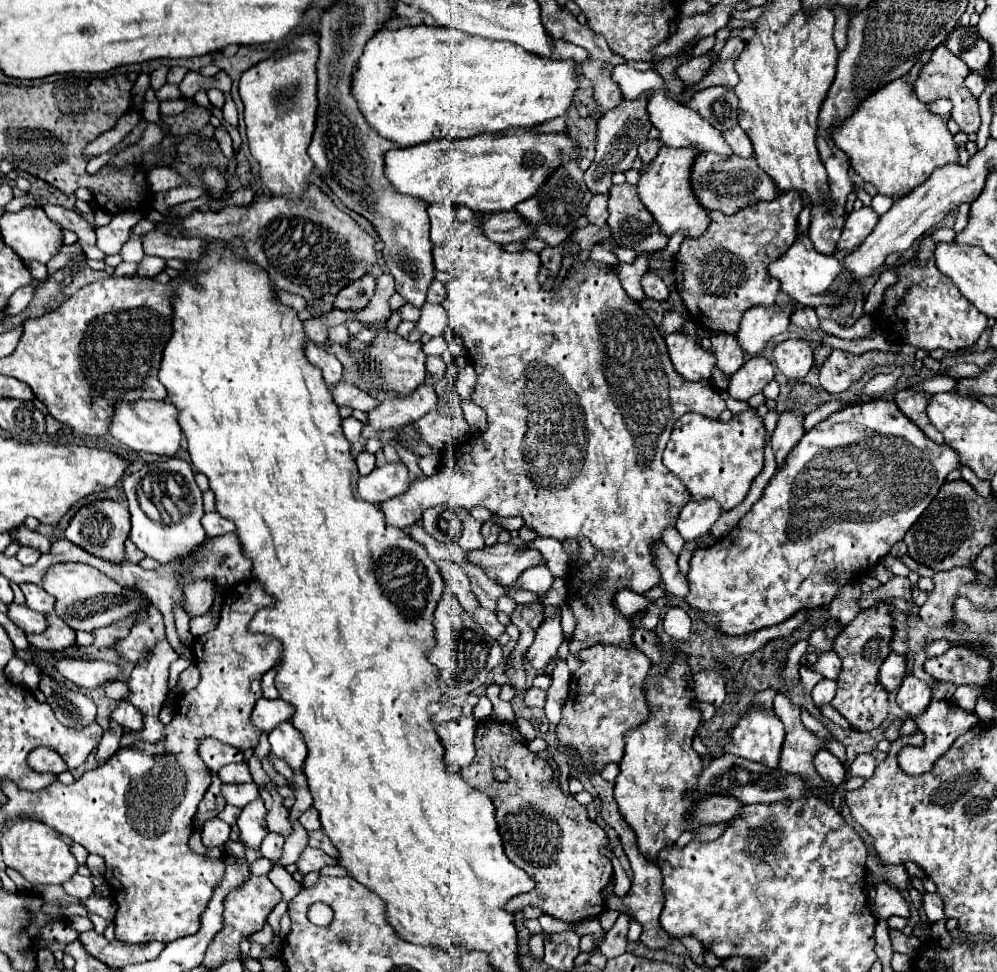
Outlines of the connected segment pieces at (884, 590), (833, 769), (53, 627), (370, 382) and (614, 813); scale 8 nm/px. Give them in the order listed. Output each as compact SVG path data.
M893 577L891 581L883 583L877 591L869 595L861 595L859 605L867 609L867 607L873 607L873 603L879 603L887 597L905 597L911 603L911 581L907 577Z
M825 749L817 751L815 757L813 757L813 765L815 765L815 771L819 773L819 777L823 777L825 783L839 785L839 783L845 781L845 767L841 765L841 761L833 753L829 753Z
M55 613L47 615L47 631L41 635L27 635L29 643L33 643L35 647L47 647L49 651L65 651L67 647L75 645L75 631L71 627L67 627L67 623L57 617Z
M377 331L375 333L375 339L371 343L367 351L369 357L373 357L377 361L377 375L375 377L369 377L367 381L363 381L363 375L361 371L351 363L349 355L347 355L347 349L339 347L339 345L331 345L331 343L325 343L323 345L329 353L333 353L345 367L345 373L343 373L343 379L349 381L349 383L355 383L359 389L363 391L377 391L377 389L385 389L385 391L395 391L395 393L403 393L403 395L409 395L413 393L425 379L425 353L421 351L421 343L415 341L415 343L409 343L407 339L399 337L397 333L385 333L385 331Z
M589 771L587 777L591 779L591 783L595 785L599 797L601 797L601 817L603 821L613 827L619 835L619 841L623 845L623 851L631 863L631 869L633 869L633 881L631 881L631 889L625 897L619 897L619 895L609 895L607 897L607 909L613 911L613 909L619 909L619 913L629 913L635 921L641 923L643 927L643 933L641 933L641 943L649 949L665 949L671 945L671 937L667 933L663 933L661 925L659 925L659 913L663 909L663 879L661 879L661 871L655 863L651 863L649 859L645 859L639 849L637 849L637 841L635 841L635 833L629 829L629 825L623 821L623 817L619 815L619 809L617 809L617 803L615 803L615 797L613 797L613 785L609 785L607 781L601 779L599 771Z

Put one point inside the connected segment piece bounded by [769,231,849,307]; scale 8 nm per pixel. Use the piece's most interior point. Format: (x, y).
(805, 275)

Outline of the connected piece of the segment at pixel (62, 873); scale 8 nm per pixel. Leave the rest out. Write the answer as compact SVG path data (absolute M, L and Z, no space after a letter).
M19 819L1 835L3 861L7 867L19 871L31 885L41 883L65 883L77 871L77 859L71 853L63 837L37 819Z

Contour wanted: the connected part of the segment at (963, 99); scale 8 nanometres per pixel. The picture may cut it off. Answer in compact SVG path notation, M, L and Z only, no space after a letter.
M939 45L933 51L931 59L921 67L919 79L915 81L913 89L915 89L915 95L919 95L919 101L923 101L923 103L931 103L931 101L941 99L941 97L949 99L953 103L953 119L957 121L959 131L963 131L963 133L969 135L969 133L977 133L981 119L979 119L977 97L973 97L973 93L963 83L965 77L967 77L967 73L969 73L967 65L959 57L955 57L945 45Z

